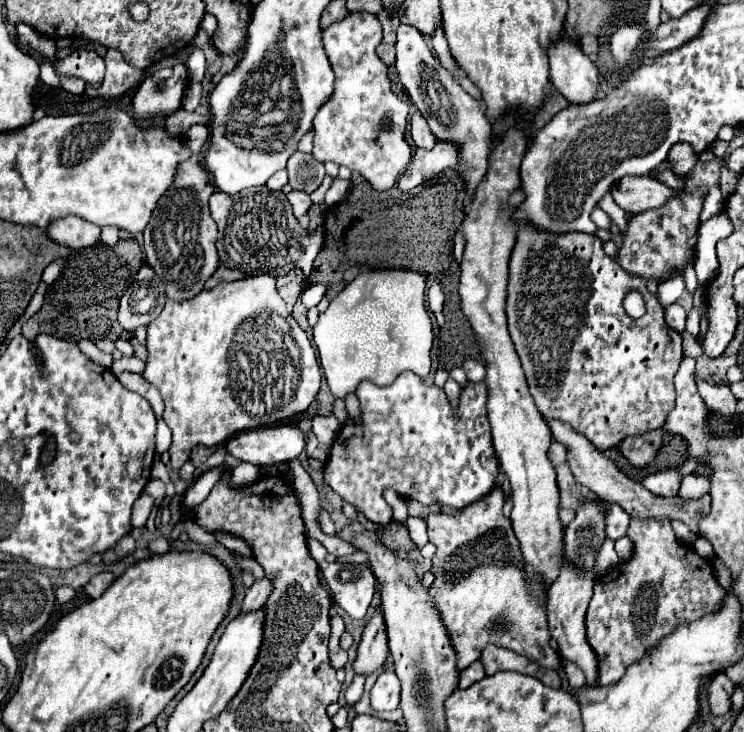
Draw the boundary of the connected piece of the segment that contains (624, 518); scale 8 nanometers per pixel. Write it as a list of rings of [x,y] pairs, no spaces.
[[[607,504],[605,506],[605,534],[611,540],[617,540],[621,536],[625,536],[627,526],[629,526],[631,516],[619,508],[617,504]]]

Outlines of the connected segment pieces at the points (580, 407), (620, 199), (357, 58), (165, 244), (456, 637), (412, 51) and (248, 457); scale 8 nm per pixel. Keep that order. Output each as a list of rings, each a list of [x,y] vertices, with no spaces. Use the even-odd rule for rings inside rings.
[[[519,228],[517,230],[517,242],[515,248],[511,252],[511,260],[509,260],[509,286],[507,286],[507,320],[509,320],[509,332],[515,344],[515,350],[521,358],[525,376],[527,376],[527,384],[529,384],[529,392],[535,400],[535,406],[539,408],[539,412],[543,414],[543,418],[557,418],[563,422],[569,422],[575,430],[579,430],[591,444],[595,444],[595,448],[599,452],[617,446],[623,438],[627,436],[637,436],[637,434],[645,434],[649,430],[657,430],[663,426],[667,414],[673,410],[675,404],[675,388],[673,388],[673,378],[677,374],[677,368],[683,360],[683,350],[681,350],[681,334],[677,334],[673,328],[669,328],[665,324],[663,318],[663,306],[659,304],[657,296],[649,294],[645,280],[639,276],[629,276],[627,272],[621,270],[621,266],[617,262],[613,262],[613,258],[609,258],[603,252],[603,242],[593,234],[585,234],[585,232],[569,232],[565,236],[561,234],[553,234],[553,232],[529,232],[529,228]],[[637,290],[643,294],[645,300],[645,308],[647,312],[633,320],[631,316],[627,316],[625,308],[623,308],[623,298],[627,296],[627,292]]]
[[[625,176],[613,186],[615,202],[627,214],[639,214],[649,208],[659,208],[675,192],[651,176]]]
[[[349,12],[345,18],[323,28],[321,38],[325,54],[335,72],[335,88],[313,120],[313,156],[319,162],[335,162],[339,166],[347,166],[353,172],[359,172],[377,192],[391,190],[411,162],[411,146],[405,140],[409,108],[391,92],[387,66],[375,54],[375,46],[381,42],[381,24],[369,12]],[[385,120],[391,120],[389,128],[385,128]]]
[[[193,124],[187,134],[187,144],[193,156],[179,164],[177,180],[163,194],[159,206],[155,208],[143,236],[143,248],[147,254],[147,264],[153,266],[161,282],[165,284],[167,298],[189,300],[203,290],[203,284],[219,266],[219,256],[215,248],[217,224],[209,214],[209,196],[217,190],[209,172],[203,166],[203,154],[209,144],[209,128],[205,124]]]
[[[497,486],[493,488],[493,492],[489,492],[489,496],[485,496],[485,500],[477,500],[477,504],[469,504],[469,508],[461,508],[457,516],[449,516],[445,512],[433,512],[427,516],[429,540],[437,546],[437,552],[433,556],[435,582],[429,592],[435,598],[441,618],[449,630],[451,642],[457,652],[459,670],[473,664],[481,656],[481,650],[487,644],[509,648],[513,652],[527,656],[529,660],[535,660],[543,668],[555,670],[561,666],[561,660],[559,654],[549,646],[551,636],[547,628],[545,594],[541,592],[541,586],[537,582],[529,582],[523,572],[517,538],[511,530],[511,520],[505,518],[501,510],[503,502],[505,502],[505,494],[501,492],[501,486]]]
[[[401,24],[397,30],[397,72],[399,72],[399,80],[405,86],[411,102],[419,108],[419,112],[425,116],[431,132],[439,138],[439,140],[451,140],[455,144],[461,146],[461,164],[459,164],[459,172],[465,180],[467,186],[467,196],[465,196],[465,208],[471,202],[473,190],[477,188],[477,184],[481,182],[481,178],[485,176],[485,168],[487,168],[487,158],[491,152],[491,122],[485,116],[485,106],[481,102],[477,102],[475,98],[471,98],[461,86],[459,82],[451,76],[451,72],[447,72],[431,54],[425,38],[421,36],[421,32],[417,32],[417,28]]]
[[[275,426],[241,432],[225,444],[227,452],[241,462],[275,466],[295,460],[305,448],[305,436],[297,426]]]

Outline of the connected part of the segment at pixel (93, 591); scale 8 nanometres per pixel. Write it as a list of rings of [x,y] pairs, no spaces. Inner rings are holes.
[[[99,572],[99,574],[95,574],[95,576],[85,584],[85,592],[87,592],[91,598],[99,598],[113,580],[115,580],[115,576],[113,576],[111,572]]]

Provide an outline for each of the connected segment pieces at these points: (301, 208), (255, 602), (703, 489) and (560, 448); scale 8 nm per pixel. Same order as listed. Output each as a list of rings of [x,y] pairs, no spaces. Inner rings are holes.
[[[291,190],[291,192],[287,194],[287,200],[289,200],[291,206],[293,206],[293,214],[295,214],[295,218],[305,216],[307,210],[311,208],[311,204],[313,204],[313,202],[309,200],[309,194],[299,192],[299,190]]]
[[[267,578],[255,580],[255,584],[247,590],[247,596],[243,600],[243,612],[253,612],[263,608],[271,592],[273,592],[273,582],[269,582]]]
[[[689,474],[683,484],[681,484],[681,490],[679,490],[679,496],[683,500],[697,500],[701,496],[705,496],[709,490],[709,480],[705,476],[695,476],[695,474]]]
[[[553,442],[551,448],[549,448],[549,460],[553,462],[553,466],[557,464],[563,464],[567,460],[567,452],[565,452],[565,446],[559,444],[559,442]]]

